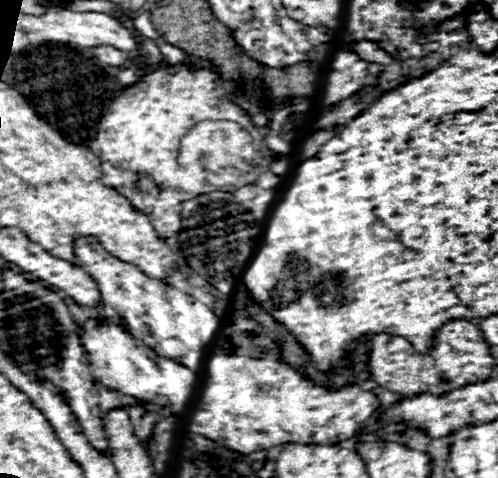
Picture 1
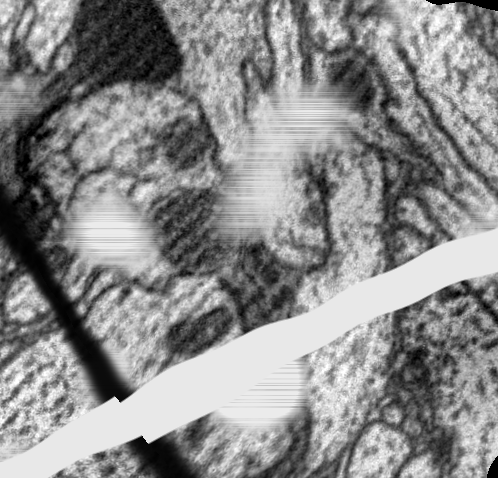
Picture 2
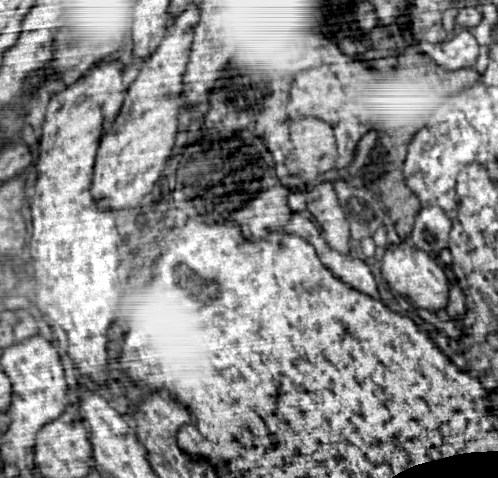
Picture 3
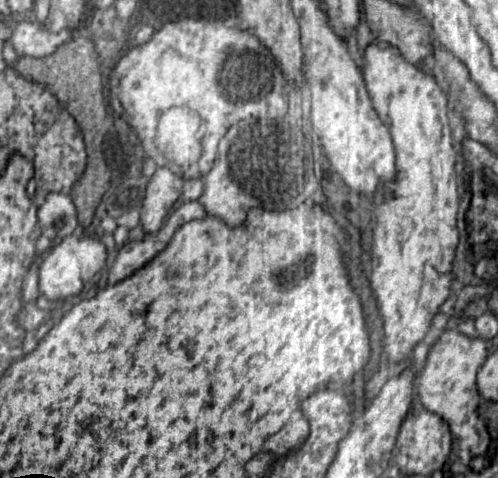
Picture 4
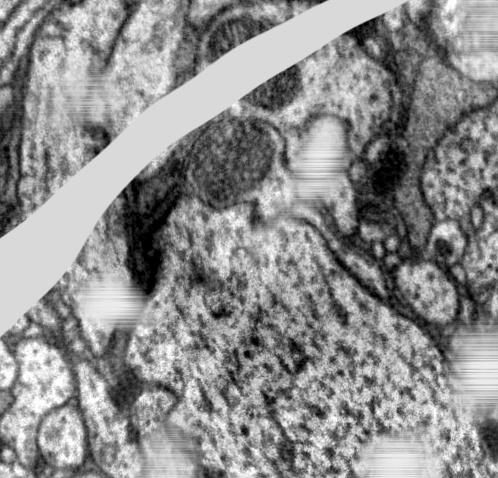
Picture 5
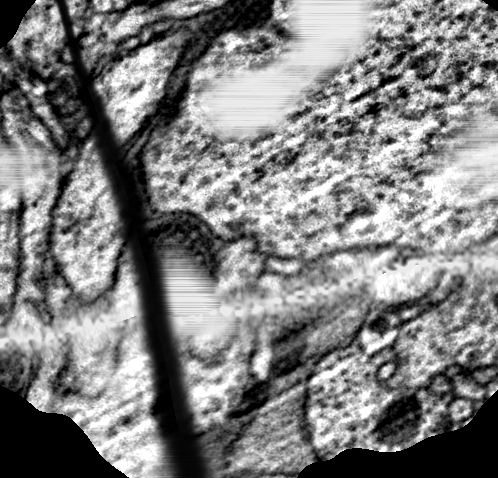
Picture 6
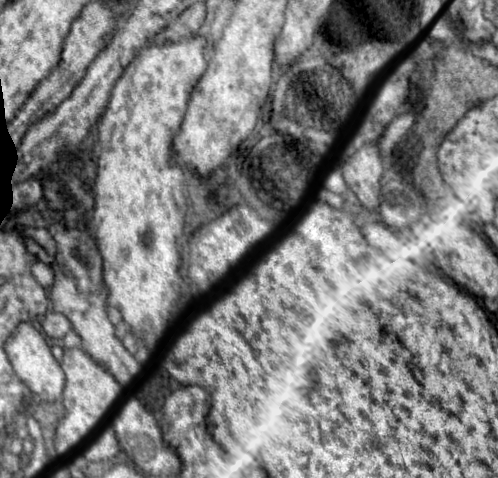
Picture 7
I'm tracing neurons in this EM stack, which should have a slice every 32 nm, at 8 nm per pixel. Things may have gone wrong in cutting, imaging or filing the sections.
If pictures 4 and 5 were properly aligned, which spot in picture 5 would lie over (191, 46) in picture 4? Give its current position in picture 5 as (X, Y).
(325, 55)

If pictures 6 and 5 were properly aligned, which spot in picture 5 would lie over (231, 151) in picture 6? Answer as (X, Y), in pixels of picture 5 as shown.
(210, 285)

